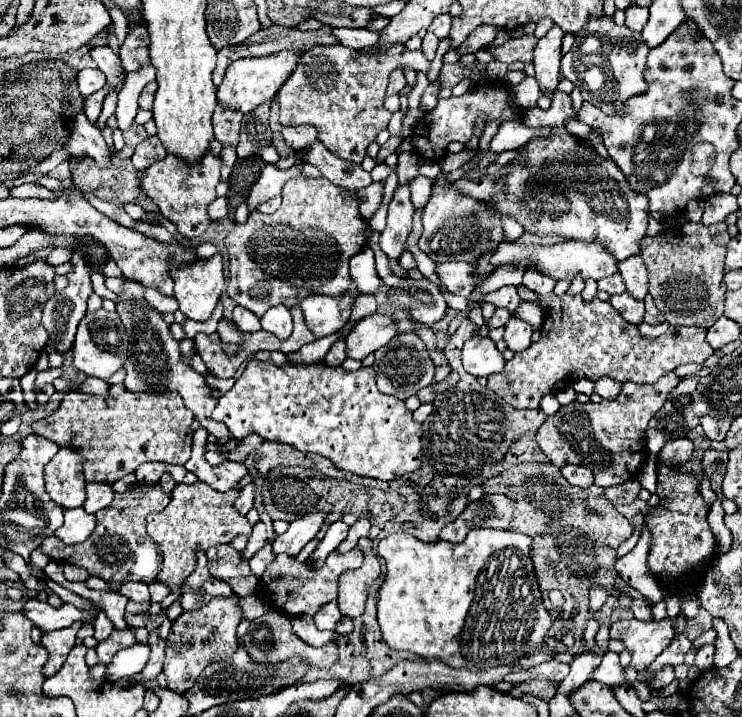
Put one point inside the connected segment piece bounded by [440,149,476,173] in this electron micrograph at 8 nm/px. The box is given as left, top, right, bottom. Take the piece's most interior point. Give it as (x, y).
(450, 162)

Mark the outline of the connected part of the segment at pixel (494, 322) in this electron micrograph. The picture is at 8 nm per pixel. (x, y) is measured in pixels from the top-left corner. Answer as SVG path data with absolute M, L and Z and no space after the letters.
M498 307L498 309L494 311L494 315L492 315L492 319L490 319L486 325L488 325L488 329L504 327L508 319L510 319L510 311L508 311L508 309L504 309L504 307Z

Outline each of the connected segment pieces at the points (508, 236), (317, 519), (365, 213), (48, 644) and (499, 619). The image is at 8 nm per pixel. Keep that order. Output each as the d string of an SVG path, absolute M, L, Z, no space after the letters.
M502 217L502 229L504 229L504 241L516 241L524 233L524 229L510 217Z
M314 511L314 513L302 515L296 521L292 521L288 531L274 539L274 553L276 555L278 553L298 555L300 549L318 535L318 531L320 531L322 523L326 521L326 517L328 517L326 511Z
M372 183L366 189L356 191L356 195L358 195L358 201L360 201L360 217L364 221L368 221L376 213L376 209L380 207L380 201L382 201L382 185L380 183Z
M72 625L68 629L60 629L60 631L52 631L52 633L44 633L42 635L42 645L48 651L50 659L44 665L42 673L44 677L50 677L56 673L56 669L60 669L70 653L70 649L74 647L76 641L76 633L78 633L80 625Z
M476 529L462 543L422 543L408 533L394 533L378 543L378 555L386 561L386 577L378 589L378 625L382 639L396 651L412 651L424 659L440 659L450 667L488 669L518 661L544 643L552 625L542 605L538 581L530 561L530 537L502 531Z

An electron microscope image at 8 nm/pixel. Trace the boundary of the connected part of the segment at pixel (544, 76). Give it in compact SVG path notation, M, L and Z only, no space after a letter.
M554 25L534 49L534 69L540 91L556 91L560 81L560 45L564 31Z

